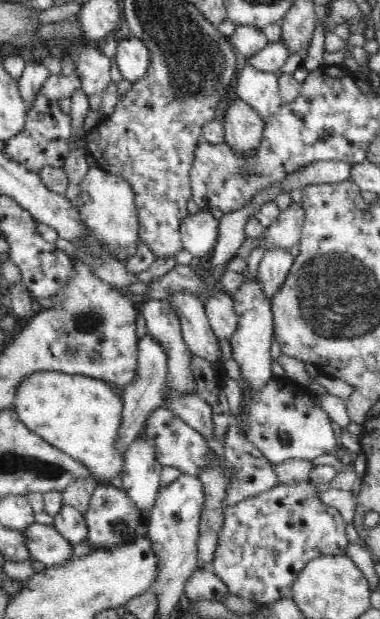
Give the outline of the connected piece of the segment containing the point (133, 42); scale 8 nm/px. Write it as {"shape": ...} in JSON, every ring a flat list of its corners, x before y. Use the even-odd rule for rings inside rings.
{"shape":[[135,36,118,43,115,60,123,78,132,83,145,77,151,63,147,46]]}

